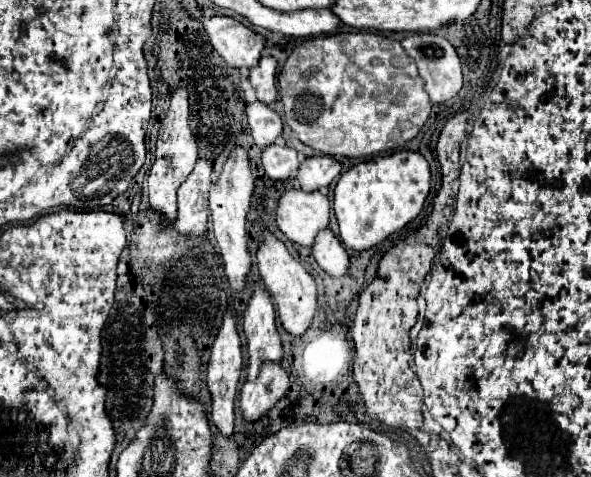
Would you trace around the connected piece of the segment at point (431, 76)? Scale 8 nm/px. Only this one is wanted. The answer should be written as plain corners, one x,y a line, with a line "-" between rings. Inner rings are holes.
417,32
401,40
401,46
405,52
415,60
419,68
419,76
425,80
425,90
433,104
441,104
451,100
463,86
463,72
461,72
461,60
455,52
455,48
441,36
429,34
429,32

